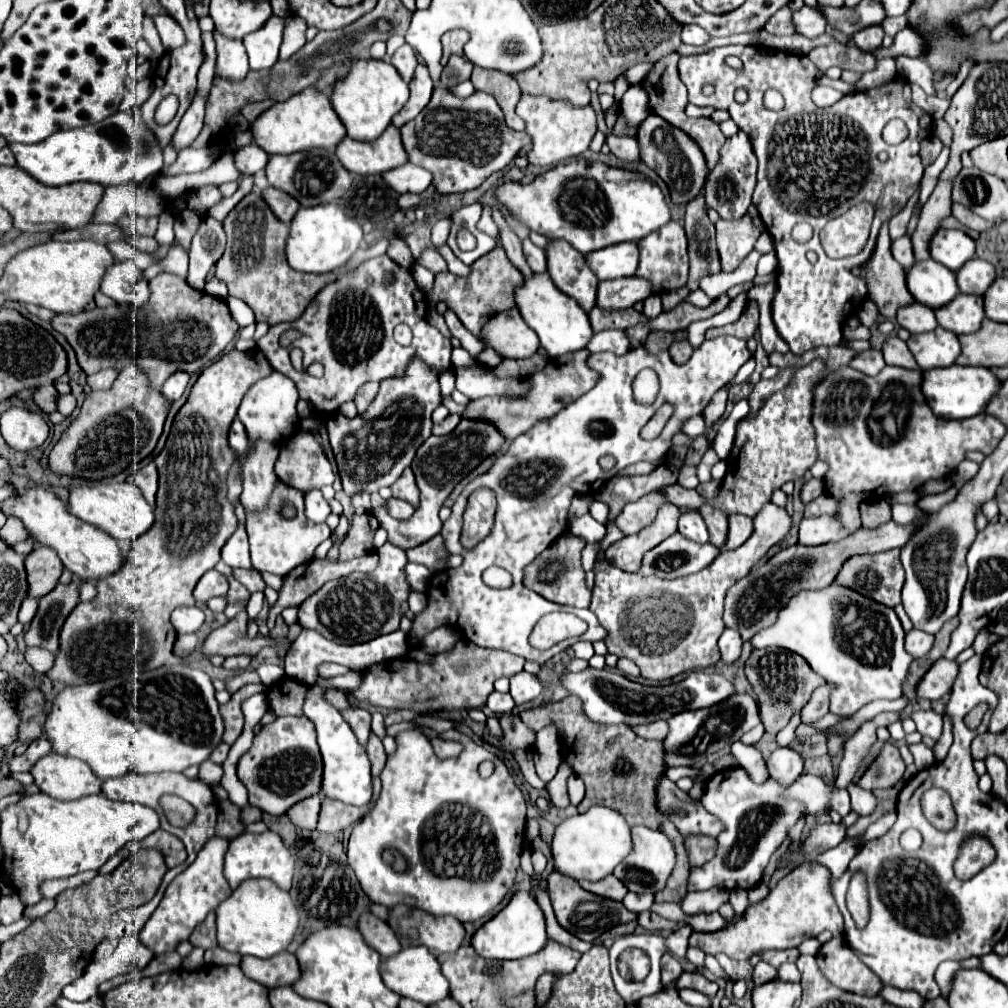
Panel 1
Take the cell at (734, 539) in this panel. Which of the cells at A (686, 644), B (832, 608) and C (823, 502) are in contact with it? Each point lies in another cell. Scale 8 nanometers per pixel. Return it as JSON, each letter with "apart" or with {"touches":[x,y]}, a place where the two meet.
{"A":{"touches":[745,540]},"B":"apart","C":"apart"}

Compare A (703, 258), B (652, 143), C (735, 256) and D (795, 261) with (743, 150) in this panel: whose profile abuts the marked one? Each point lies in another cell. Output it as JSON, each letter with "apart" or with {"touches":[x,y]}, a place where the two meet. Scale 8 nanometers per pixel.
{"A":{"touches":[704,198]},"B":{"touches":[705,180]},"C":{"touches":[734,219]},"D":{"touches":[756,161]}}

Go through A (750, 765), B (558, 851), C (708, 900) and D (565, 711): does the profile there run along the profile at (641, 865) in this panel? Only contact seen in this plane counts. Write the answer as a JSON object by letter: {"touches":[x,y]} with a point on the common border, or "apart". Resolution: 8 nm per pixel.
{"A":"apart","B":{"touches":[629,854]},"C":"apart","D":{"touches":[673,845]}}

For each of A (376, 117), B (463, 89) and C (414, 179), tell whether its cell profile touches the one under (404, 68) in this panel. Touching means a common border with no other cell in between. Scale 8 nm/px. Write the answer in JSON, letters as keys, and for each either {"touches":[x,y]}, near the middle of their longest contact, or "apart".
{"A":{"touches":[398,72]},"B":"apart","C":"apart"}

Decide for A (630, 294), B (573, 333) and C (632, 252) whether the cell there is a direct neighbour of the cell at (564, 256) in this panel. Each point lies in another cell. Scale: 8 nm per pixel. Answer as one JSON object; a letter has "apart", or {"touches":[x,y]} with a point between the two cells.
{"A":{"touches":[596,293]},"B":{"touches":[566,293]},"C":{"touches":[590,268]}}

